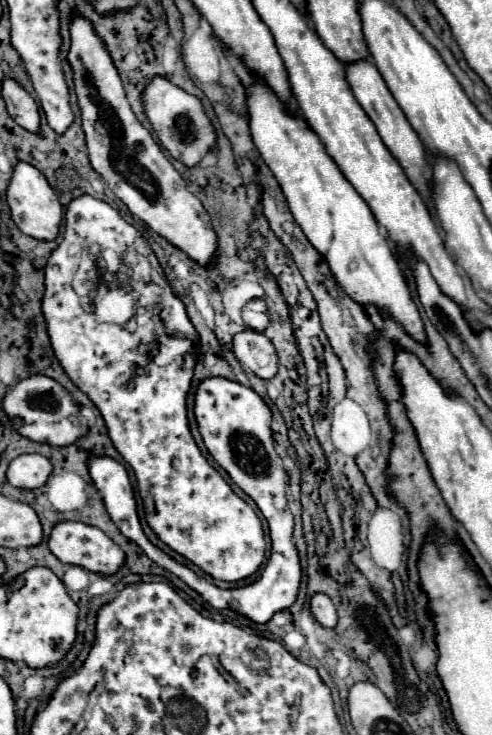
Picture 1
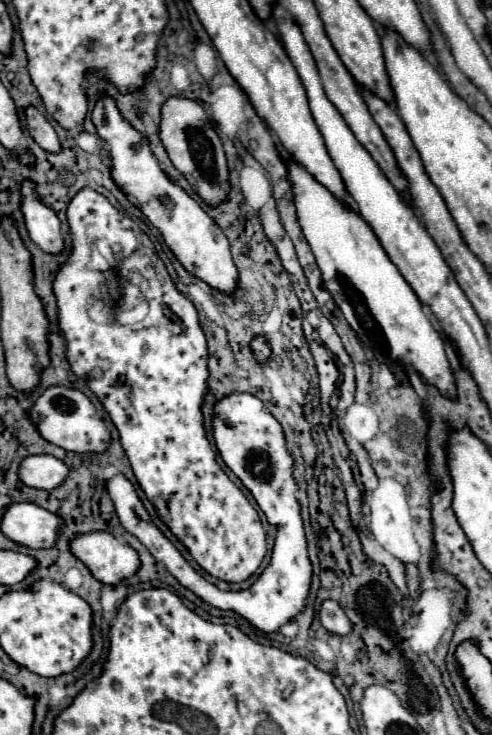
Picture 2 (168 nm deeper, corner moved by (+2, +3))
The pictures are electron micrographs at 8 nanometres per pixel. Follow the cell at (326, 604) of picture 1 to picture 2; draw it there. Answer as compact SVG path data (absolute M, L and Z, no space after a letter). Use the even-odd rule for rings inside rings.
M327 599L327 601L321 605L319 615L321 615L323 627L325 627L329 633L341 635L341 637L345 637L345 635L351 633L351 621L349 621L349 617L345 615L345 611L343 611L335 601L329 601L329 599Z

